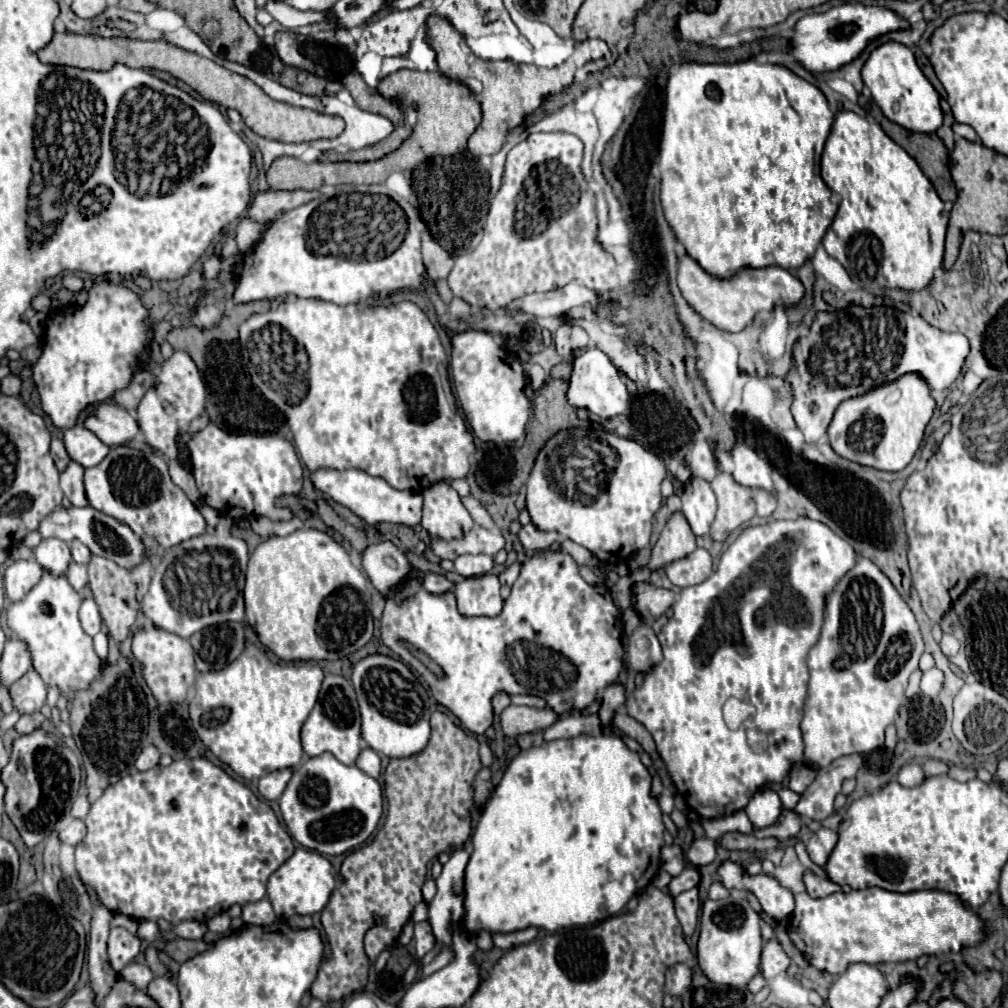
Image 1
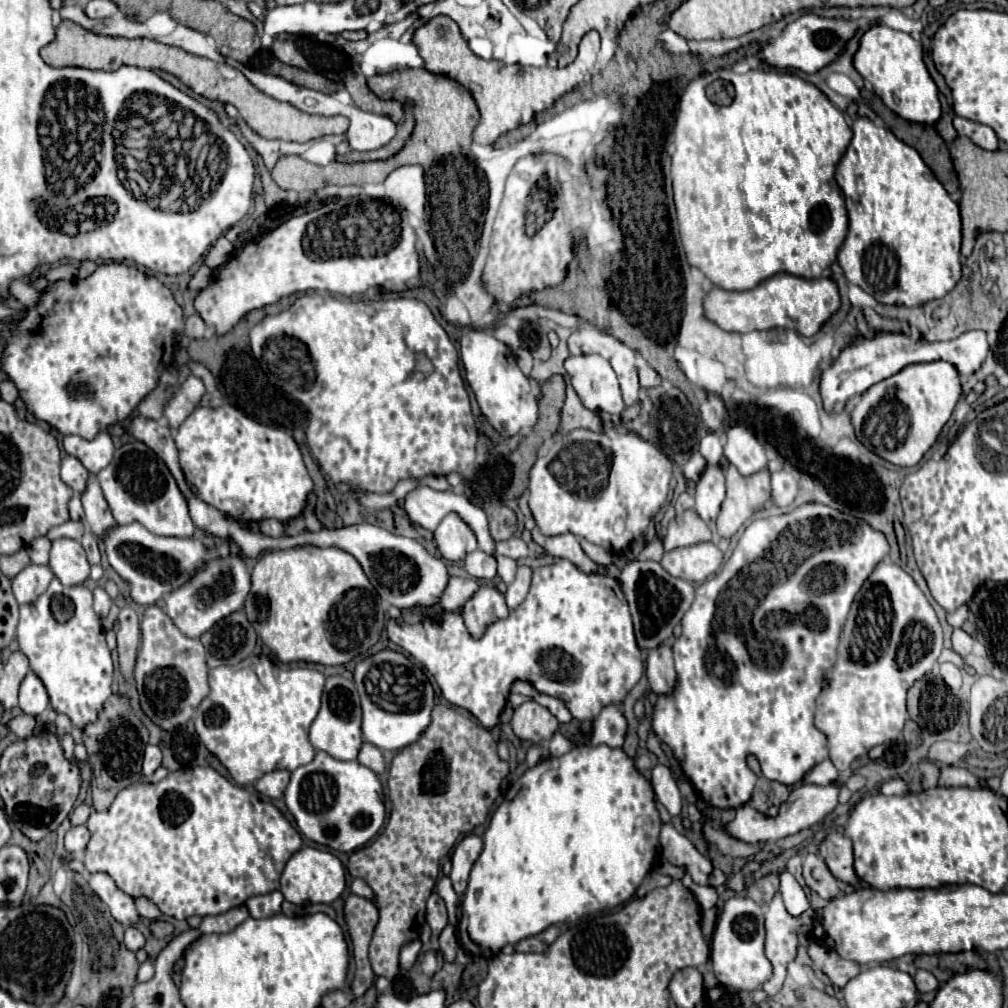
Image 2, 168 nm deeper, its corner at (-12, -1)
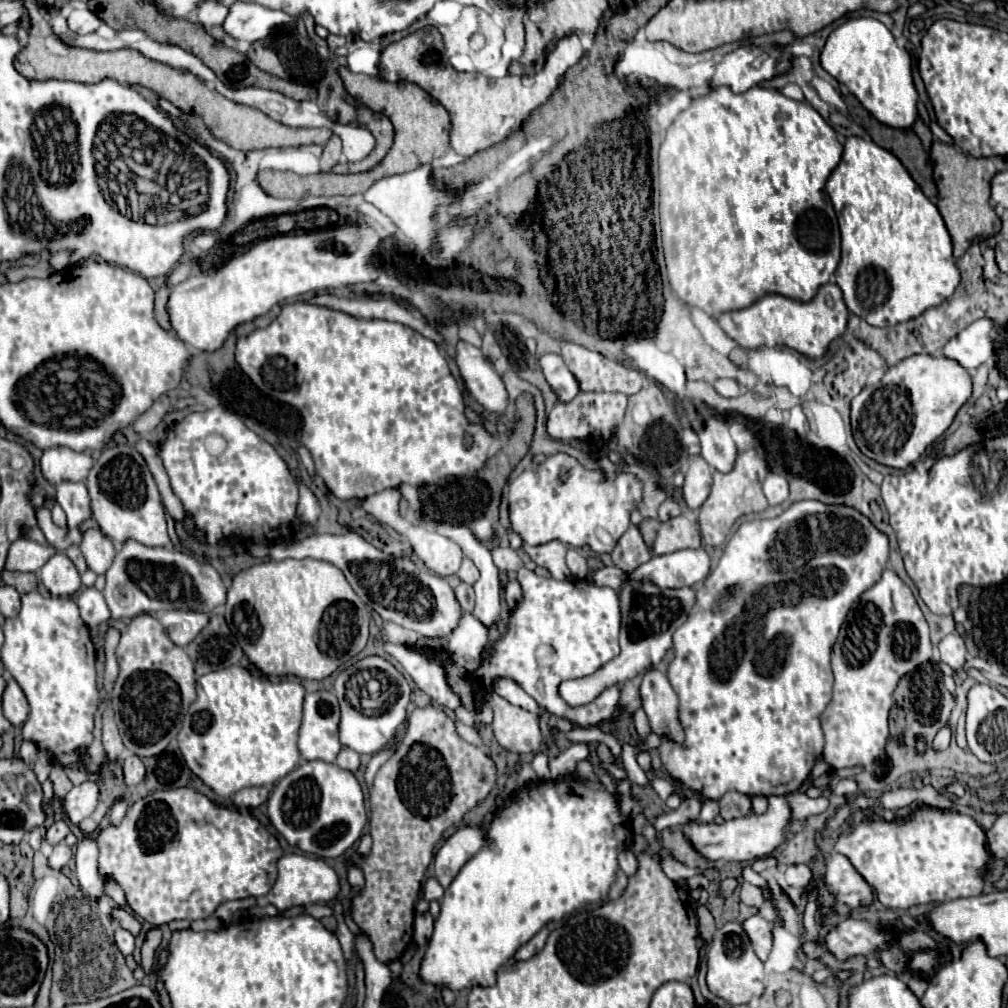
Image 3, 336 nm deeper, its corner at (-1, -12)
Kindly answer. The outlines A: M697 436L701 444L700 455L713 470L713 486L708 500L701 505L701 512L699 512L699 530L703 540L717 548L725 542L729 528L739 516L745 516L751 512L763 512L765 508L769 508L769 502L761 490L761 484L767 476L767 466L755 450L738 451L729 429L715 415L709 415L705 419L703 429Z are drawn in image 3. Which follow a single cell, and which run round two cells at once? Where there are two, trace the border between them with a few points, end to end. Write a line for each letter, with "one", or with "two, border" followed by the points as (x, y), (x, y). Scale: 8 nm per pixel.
A: two, border (738, 451), (729, 471), (713, 470)

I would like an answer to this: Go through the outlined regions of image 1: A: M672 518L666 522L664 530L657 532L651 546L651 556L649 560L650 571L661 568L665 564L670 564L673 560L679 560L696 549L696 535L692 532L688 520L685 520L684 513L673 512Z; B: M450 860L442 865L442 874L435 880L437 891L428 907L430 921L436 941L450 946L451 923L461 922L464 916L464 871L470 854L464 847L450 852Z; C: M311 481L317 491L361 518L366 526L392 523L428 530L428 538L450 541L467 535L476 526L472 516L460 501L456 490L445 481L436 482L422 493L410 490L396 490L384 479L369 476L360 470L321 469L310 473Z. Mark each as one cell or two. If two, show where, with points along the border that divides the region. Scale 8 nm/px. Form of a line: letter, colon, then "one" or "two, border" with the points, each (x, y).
A: one
B: one
C: two, border (422, 493), (422, 510), (420, 527)

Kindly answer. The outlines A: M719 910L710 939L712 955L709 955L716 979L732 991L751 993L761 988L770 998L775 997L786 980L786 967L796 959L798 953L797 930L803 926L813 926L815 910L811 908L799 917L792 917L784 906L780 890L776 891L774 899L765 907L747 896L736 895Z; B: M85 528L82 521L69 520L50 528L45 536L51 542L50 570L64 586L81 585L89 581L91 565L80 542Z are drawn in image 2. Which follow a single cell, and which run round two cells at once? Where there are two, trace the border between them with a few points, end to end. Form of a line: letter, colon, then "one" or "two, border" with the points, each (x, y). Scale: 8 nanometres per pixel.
A: two, border (764, 907), (764, 954), (772, 967), (772, 971), (761, 987)
B: two, border (79, 541), (75, 538), (61, 537), (51, 542)

